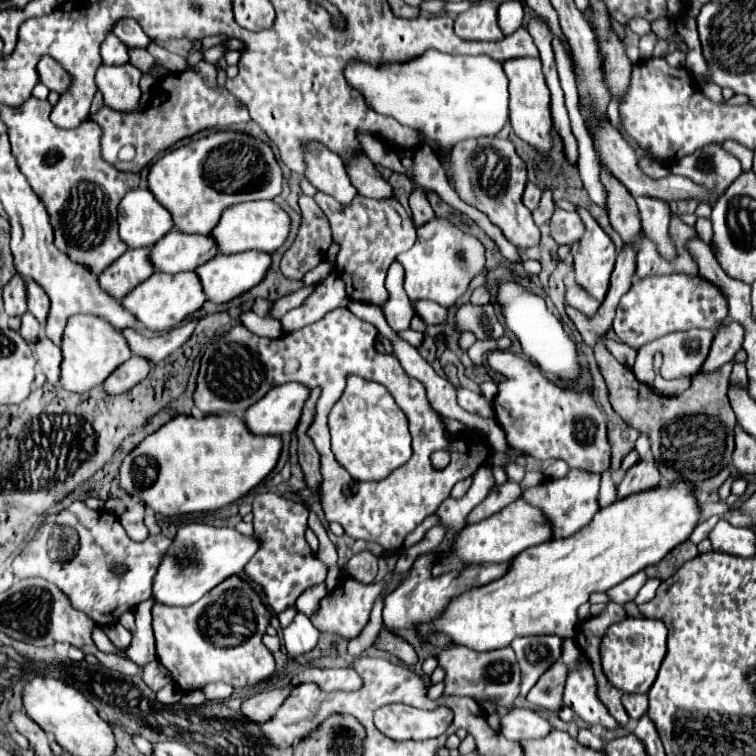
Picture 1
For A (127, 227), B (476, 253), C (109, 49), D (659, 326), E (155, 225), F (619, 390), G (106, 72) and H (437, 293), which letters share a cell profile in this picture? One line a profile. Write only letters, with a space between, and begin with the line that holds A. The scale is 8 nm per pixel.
A E
B H
C
D
F
G

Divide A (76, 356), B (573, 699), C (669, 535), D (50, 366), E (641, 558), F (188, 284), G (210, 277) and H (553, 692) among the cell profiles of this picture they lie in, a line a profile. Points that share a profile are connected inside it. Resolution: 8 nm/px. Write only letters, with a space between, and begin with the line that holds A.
A
B
C E
D
F
G
H

